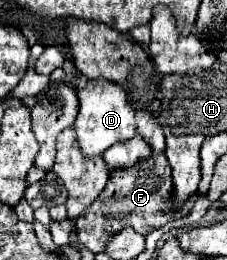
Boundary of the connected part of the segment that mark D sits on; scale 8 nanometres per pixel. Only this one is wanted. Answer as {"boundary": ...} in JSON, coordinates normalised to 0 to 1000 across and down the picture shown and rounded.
{"boundary":[[[449,304],[396,312],[370,342],[344,350],[344,381],[352,381],[352,427],[344,427],[326,496],[335,496],[344,558],[370,604],[449,596],[502,550],[546,550],[590,527],[599,512],[590,419],[564,396],[564,373],[537,335],[520,335],[511,319],[449,312]]]}

